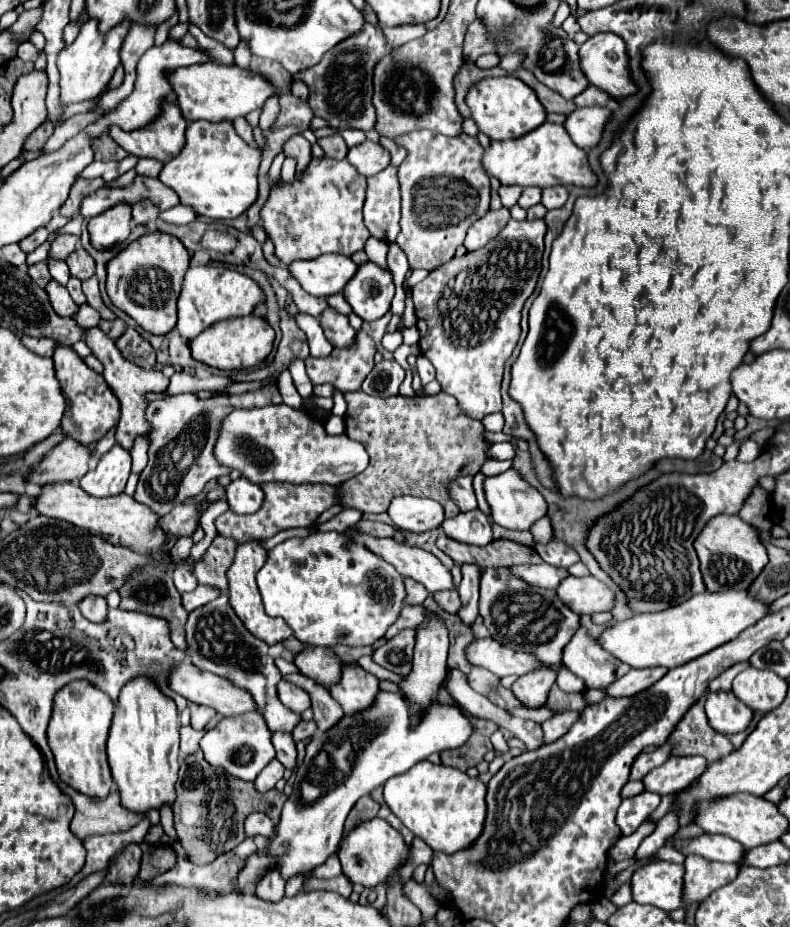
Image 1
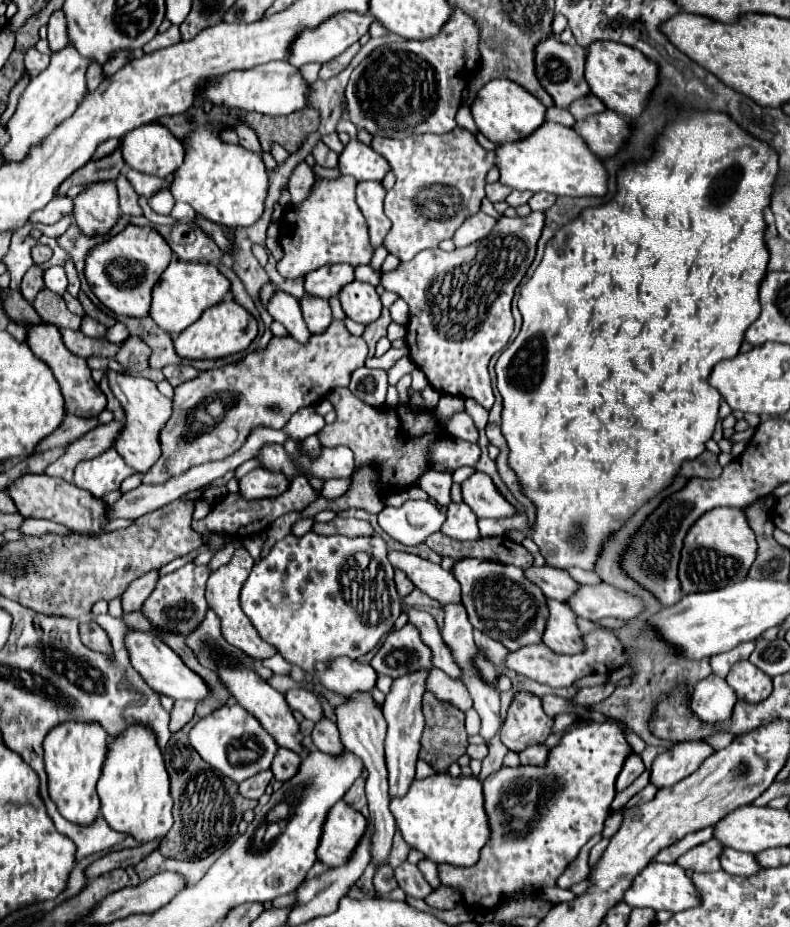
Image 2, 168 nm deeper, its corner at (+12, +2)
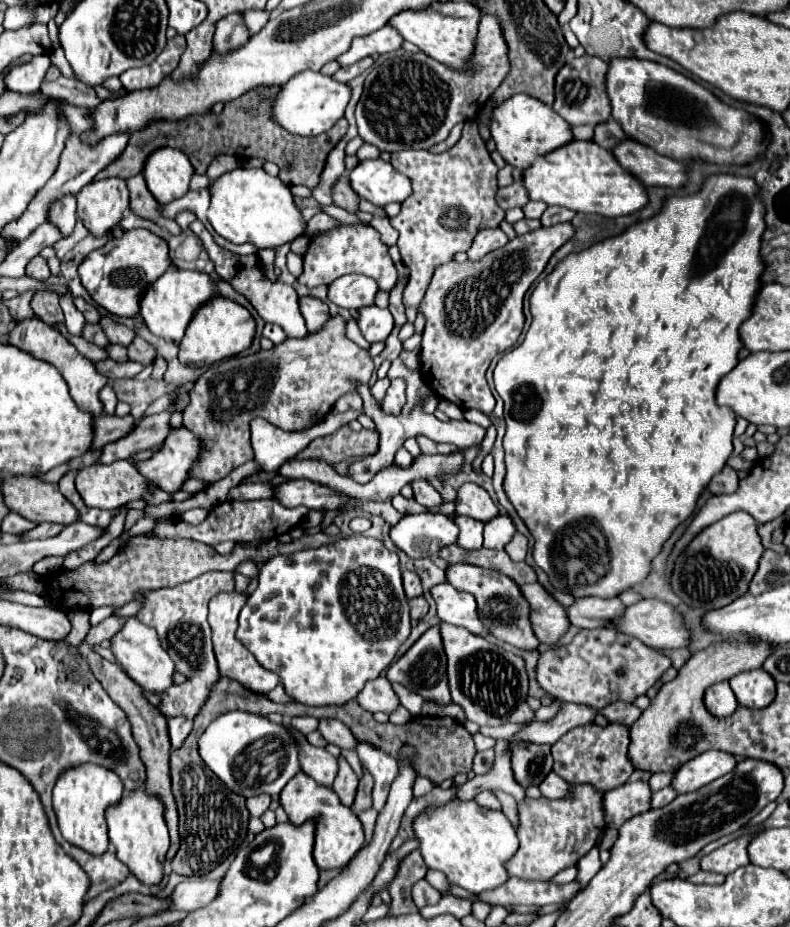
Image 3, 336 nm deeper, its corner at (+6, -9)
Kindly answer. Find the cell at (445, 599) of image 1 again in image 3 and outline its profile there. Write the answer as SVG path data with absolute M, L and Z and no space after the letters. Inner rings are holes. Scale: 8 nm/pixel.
M423 596L409 600L409 606L411 606L411 620L423 618L427 614L427 610L429 610L429 604L427 604L427 600Z

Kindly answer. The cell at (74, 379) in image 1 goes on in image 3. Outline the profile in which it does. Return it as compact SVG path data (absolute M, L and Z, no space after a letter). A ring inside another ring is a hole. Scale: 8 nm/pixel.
M39 318L21 320L21 322L17 322L15 328L11 330L11 334L9 334L9 344L17 346L17 348L23 348L25 352L29 352L31 356L35 356L35 358L39 358L39 360L43 360L43 362L53 364L53 366L61 372L61 376L65 378L65 382L67 382L67 386L69 386L69 390L71 390L71 398L73 398L73 402L77 404L79 410L85 410L85 412L89 412L89 414L93 414L93 416L101 416L101 414L103 414L103 404L101 404L101 400L99 400L99 390L107 384L107 378L101 376L101 374L95 370L93 362L87 360L87 358L83 358L83 356L75 350L75 346L69 344L53 326L45 324L45 322L39 320Z

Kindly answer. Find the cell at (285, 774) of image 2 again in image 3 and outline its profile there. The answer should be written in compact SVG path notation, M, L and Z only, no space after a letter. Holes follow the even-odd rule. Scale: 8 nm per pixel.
M297 772L297 776L293 776L291 782L281 790L281 806L285 808L287 816L295 820L295 824L305 822L307 818L317 818L313 858L319 870L335 870L347 866L365 844L363 824L355 812L347 808L331 788L319 786L311 776L305 776L303 772Z

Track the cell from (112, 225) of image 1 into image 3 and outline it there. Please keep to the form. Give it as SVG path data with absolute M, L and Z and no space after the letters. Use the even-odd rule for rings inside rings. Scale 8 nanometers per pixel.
M107 178L107 180L91 182L77 194L77 216L93 236L105 236L113 226L121 222L123 212L127 208L129 208L129 190L127 190L125 180L121 178Z

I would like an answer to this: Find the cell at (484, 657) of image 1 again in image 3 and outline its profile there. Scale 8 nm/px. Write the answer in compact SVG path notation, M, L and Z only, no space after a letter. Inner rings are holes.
M597 628L581 630L567 646L541 652L535 666L535 678L549 696L561 702L589 704L601 710L615 700L631 702L635 696L645 694L669 666L671 660L667 656L645 646L637 638Z

